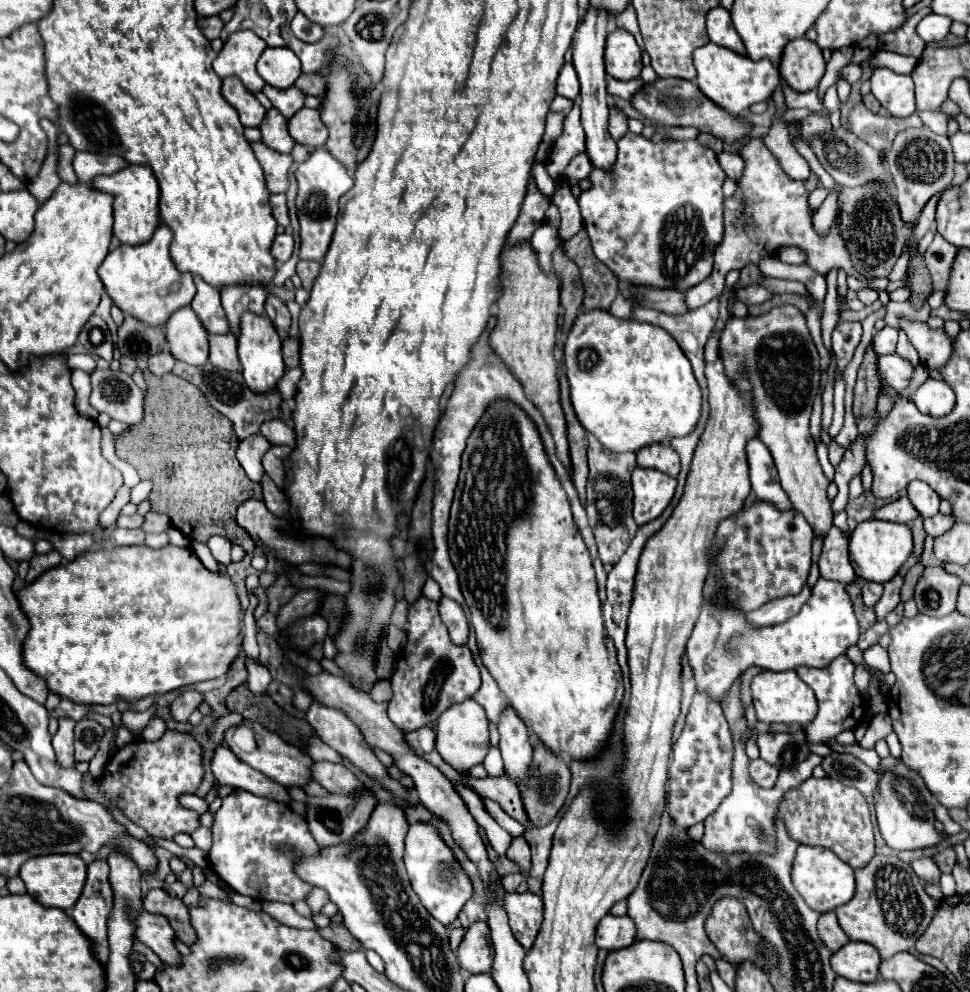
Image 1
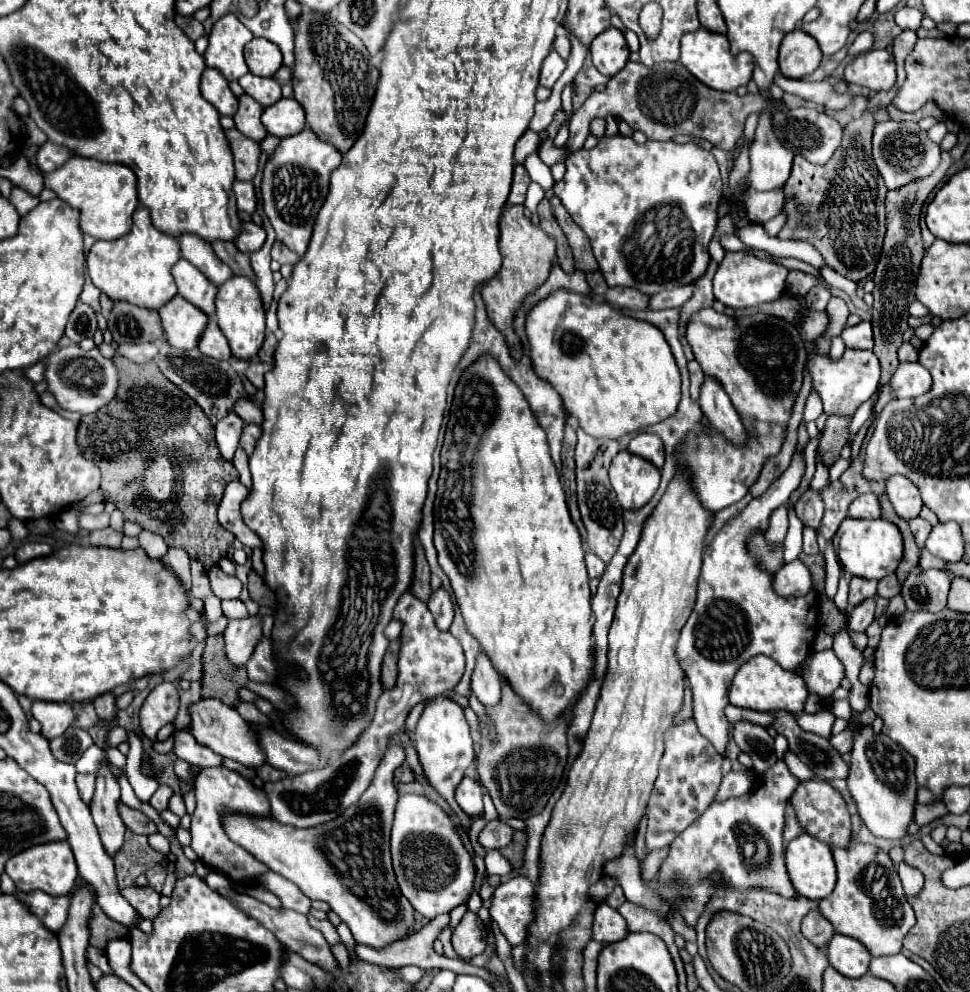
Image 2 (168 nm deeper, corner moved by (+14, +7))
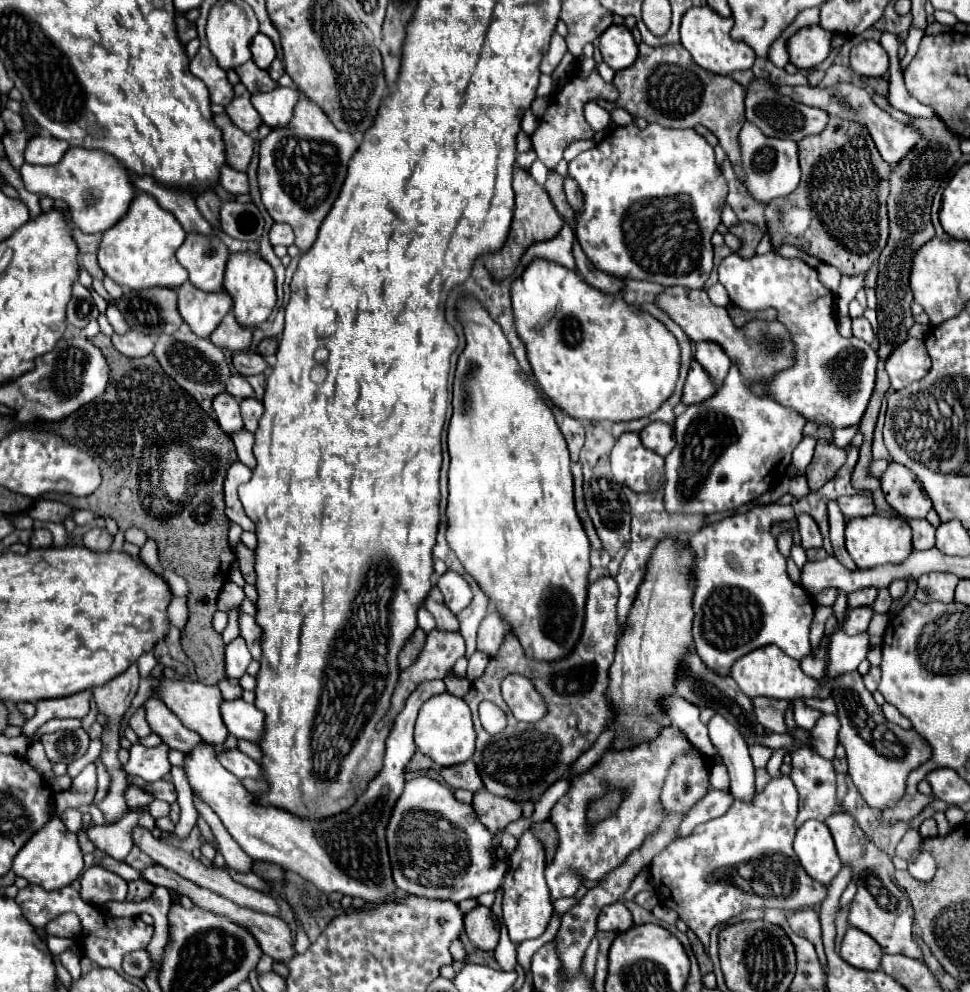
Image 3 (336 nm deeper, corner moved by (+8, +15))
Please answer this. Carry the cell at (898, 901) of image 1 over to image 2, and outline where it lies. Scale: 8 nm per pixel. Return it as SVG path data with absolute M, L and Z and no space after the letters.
M851 843L849 849L833 849L837 865L837 885L833 893L819 901L819 911L829 919L837 933L861 941L873 957L895 955L901 941L915 925L915 913L905 897L897 867L891 857L875 845Z

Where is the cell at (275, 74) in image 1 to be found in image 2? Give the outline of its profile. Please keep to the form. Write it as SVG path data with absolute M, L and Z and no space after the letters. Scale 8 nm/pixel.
M253 39L245 45L245 61L253 75L273 77L283 65L283 57L277 45L267 39Z

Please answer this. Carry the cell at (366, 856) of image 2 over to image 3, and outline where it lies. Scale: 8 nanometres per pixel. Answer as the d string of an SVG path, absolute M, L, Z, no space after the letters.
M437 679L419 685L407 697L403 711L397 715L393 731L387 737L385 765L381 773L369 783L367 791L349 811L325 821L303 821L291 813L285 813L283 809L257 805L251 793L241 785L241 781L219 763L213 745L199 743L195 749L185 753L183 771L189 779L193 795L205 801L219 815L229 835L251 859L277 863L293 873L299 873L323 893L339 891L343 895L363 897L365 901L385 901L395 893L385 829L393 805L403 793L405 767L415 753L413 727L417 721L417 713L429 697L445 691L445 683Z

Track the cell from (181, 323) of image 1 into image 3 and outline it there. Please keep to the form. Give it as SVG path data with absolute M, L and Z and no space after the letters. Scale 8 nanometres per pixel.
M189 281L179 289L179 313L191 331L199 337L209 337L213 329L223 321L223 317L231 311L231 297L227 293L205 293L195 289Z

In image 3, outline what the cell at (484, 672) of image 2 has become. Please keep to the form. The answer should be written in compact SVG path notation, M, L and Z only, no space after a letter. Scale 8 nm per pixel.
M491 605L491 609L487 611L487 617L481 621L477 631L477 649L487 653L489 657L495 657L495 653L503 643L505 629L507 629L507 623L503 621L503 617L499 617L499 611Z

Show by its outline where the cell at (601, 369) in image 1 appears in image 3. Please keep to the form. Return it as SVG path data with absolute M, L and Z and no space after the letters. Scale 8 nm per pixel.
M533 259L523 275L519 279L515 279L511 283L511 303L513 303L513 313L515 313L515 325L517 325L517 333L521 337L521 341L525 343L527 349L527 361L531 365L531 371L535 375L535 381L539 381L539 387L543 389L543 393L551 399L551 403L555 407L559 407L563 413L567 413L573 419L579 421L631 421L631 419L639 419L639 417L647 417L653 411L657 411L661 407L663 401L667 401L675 389L675 381L679 375L679 345L675 341L675 337L671 337L671 333L667 331L665 325L661 325L661 321L655 321L655 317L651 317L649 313L641 311L635 305L629 305L623 301L623 297L611 297L607 293L601 293L599 289L587 285L583 279L579 279L579 275L563 265L555 265L547 259Z

